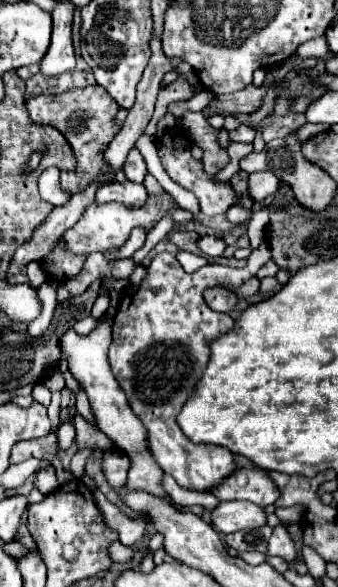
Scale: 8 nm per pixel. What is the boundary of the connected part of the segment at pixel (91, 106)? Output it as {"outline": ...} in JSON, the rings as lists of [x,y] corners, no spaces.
{"outline":[[[95,85],[95,87],[67,91],[61,95],[31,97],[27,101],[27,109],[35,123],[51,125],[51,127],[59,129],[65,135],[65,139],[69,141],[69,145],[73,147],[73,153],[77,157],[77,169],[71,173],[63,171],[61,185],[65,189],[69,189],[71,193],[77,193],[83,187],[87,187],[91,181],[95,181],[97,175],[101,173],[101,167],[105,167],[103,149],[111,143],[111,139],[119,131],[119,127],[115,125],[115,113],[119,107],[117,107],[117,103],[113,103],[113,97],[109,97],[109,93],[101,85]]]}

